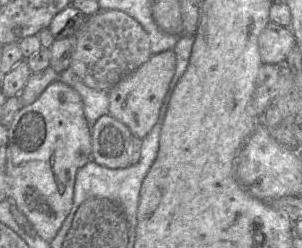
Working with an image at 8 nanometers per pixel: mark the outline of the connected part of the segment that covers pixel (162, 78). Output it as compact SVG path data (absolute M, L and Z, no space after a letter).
M173 50L152 54L144 64L109 90L109 115L125 124L133 136L143 139L157 123L175 67L176 56Z

